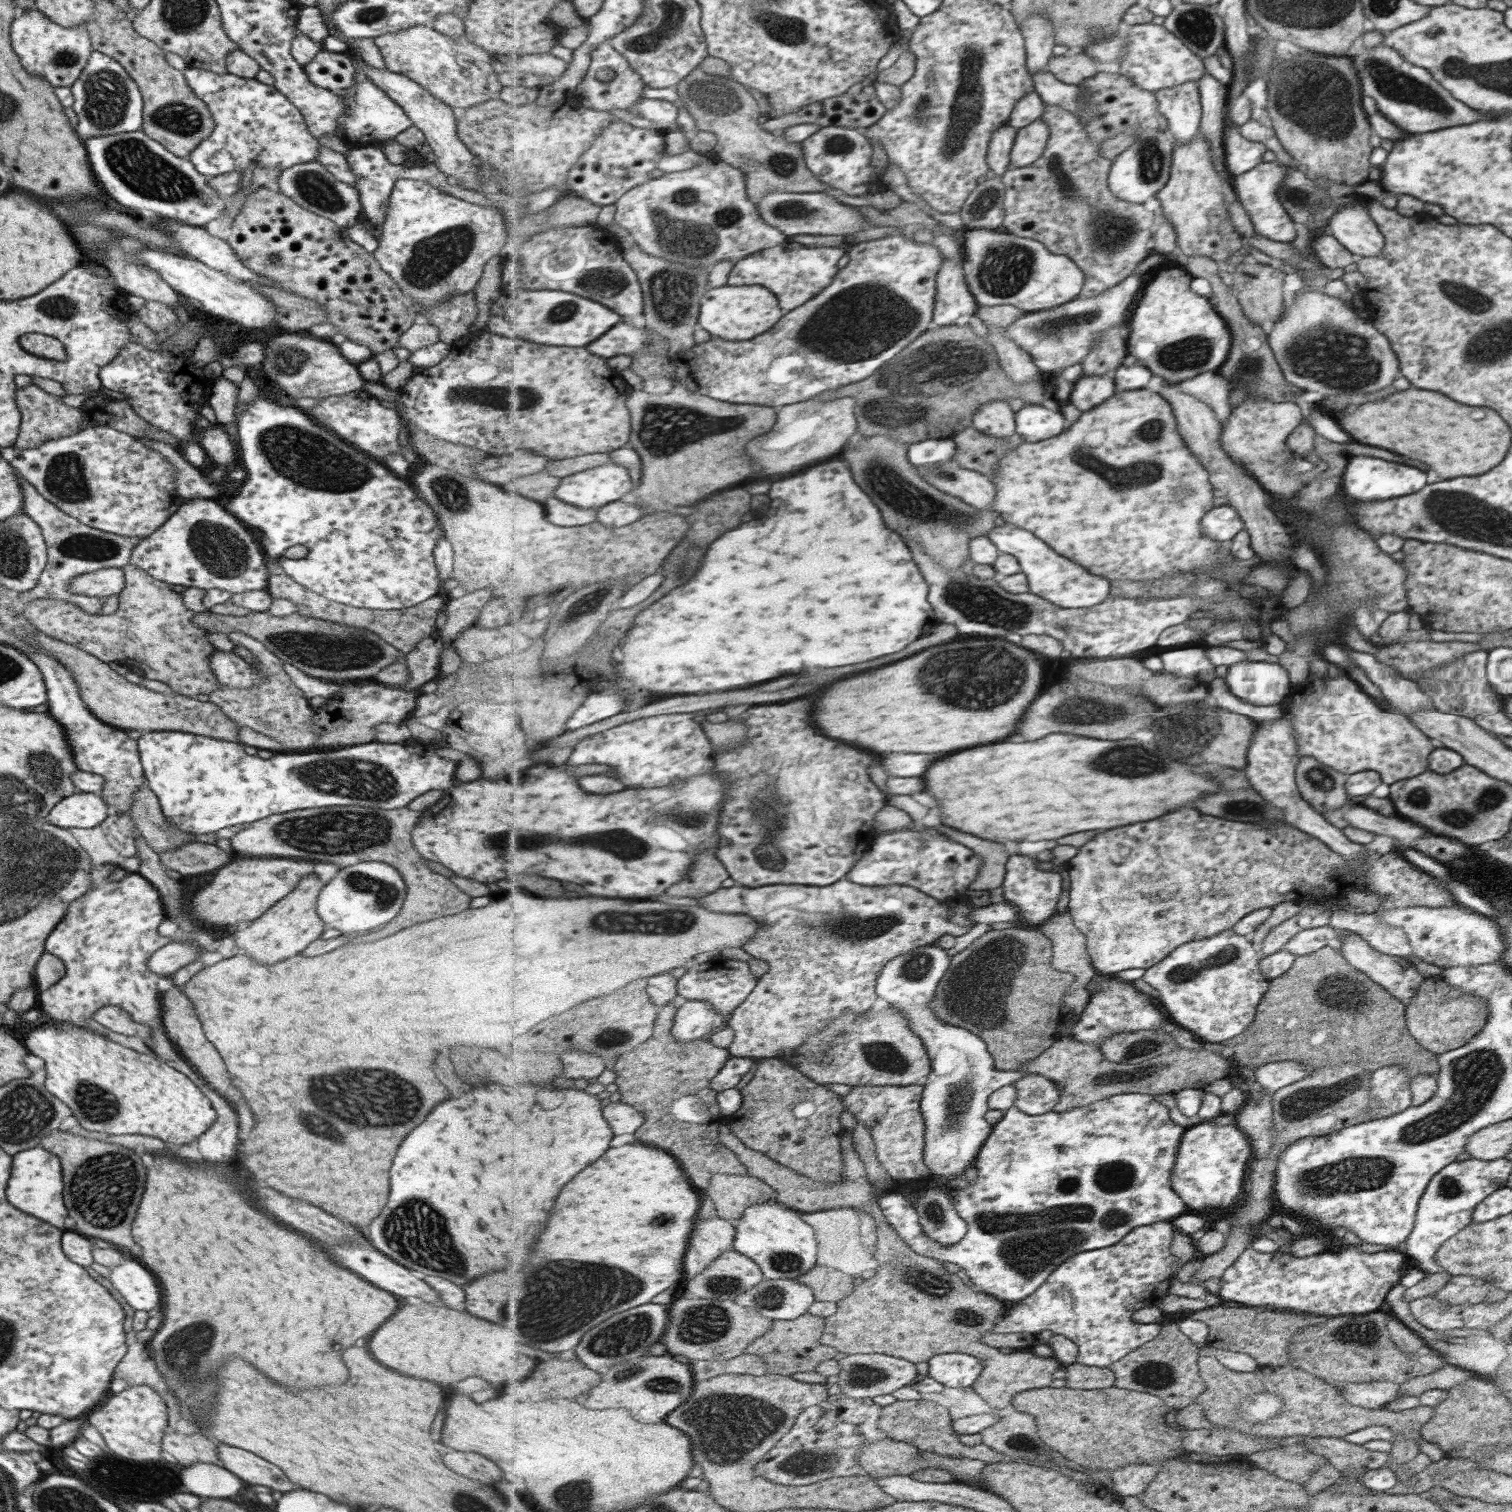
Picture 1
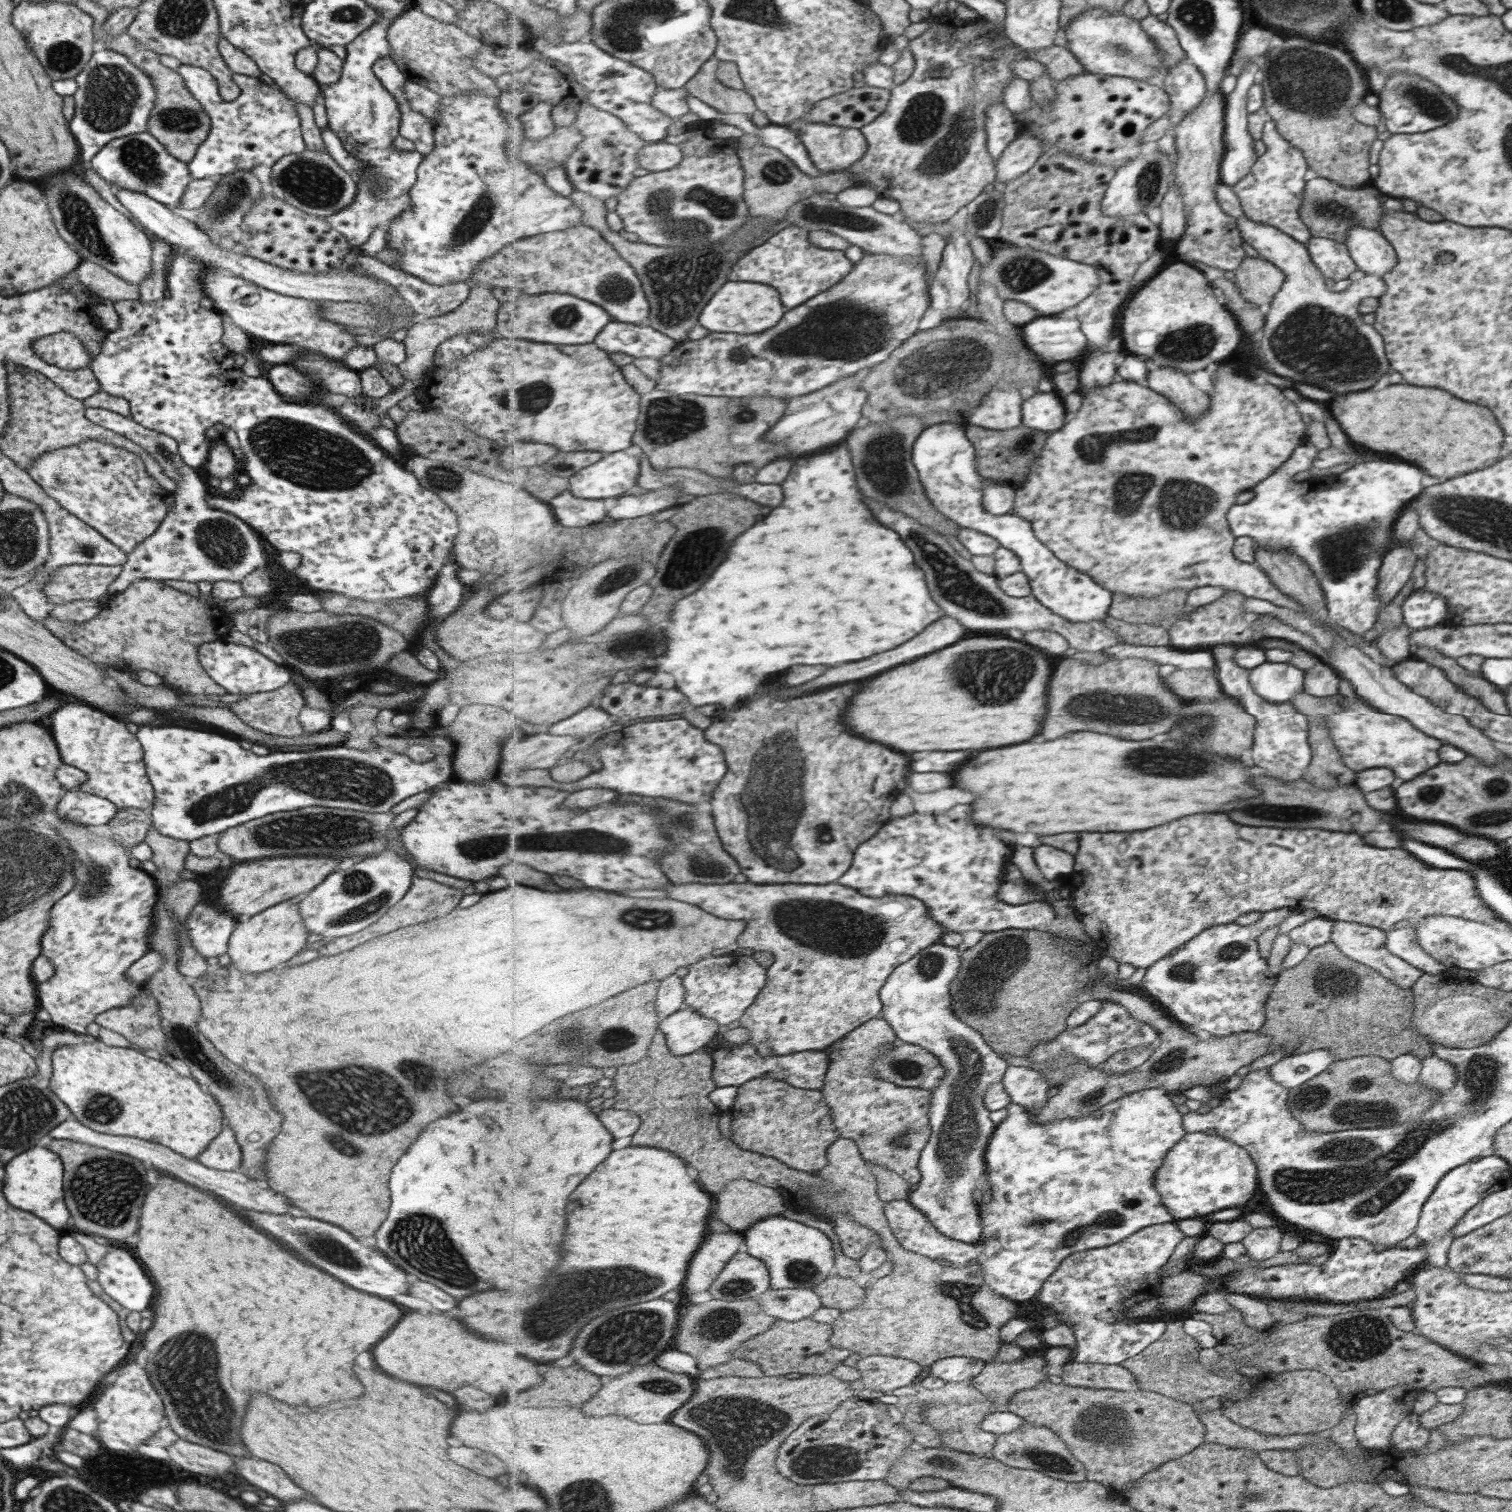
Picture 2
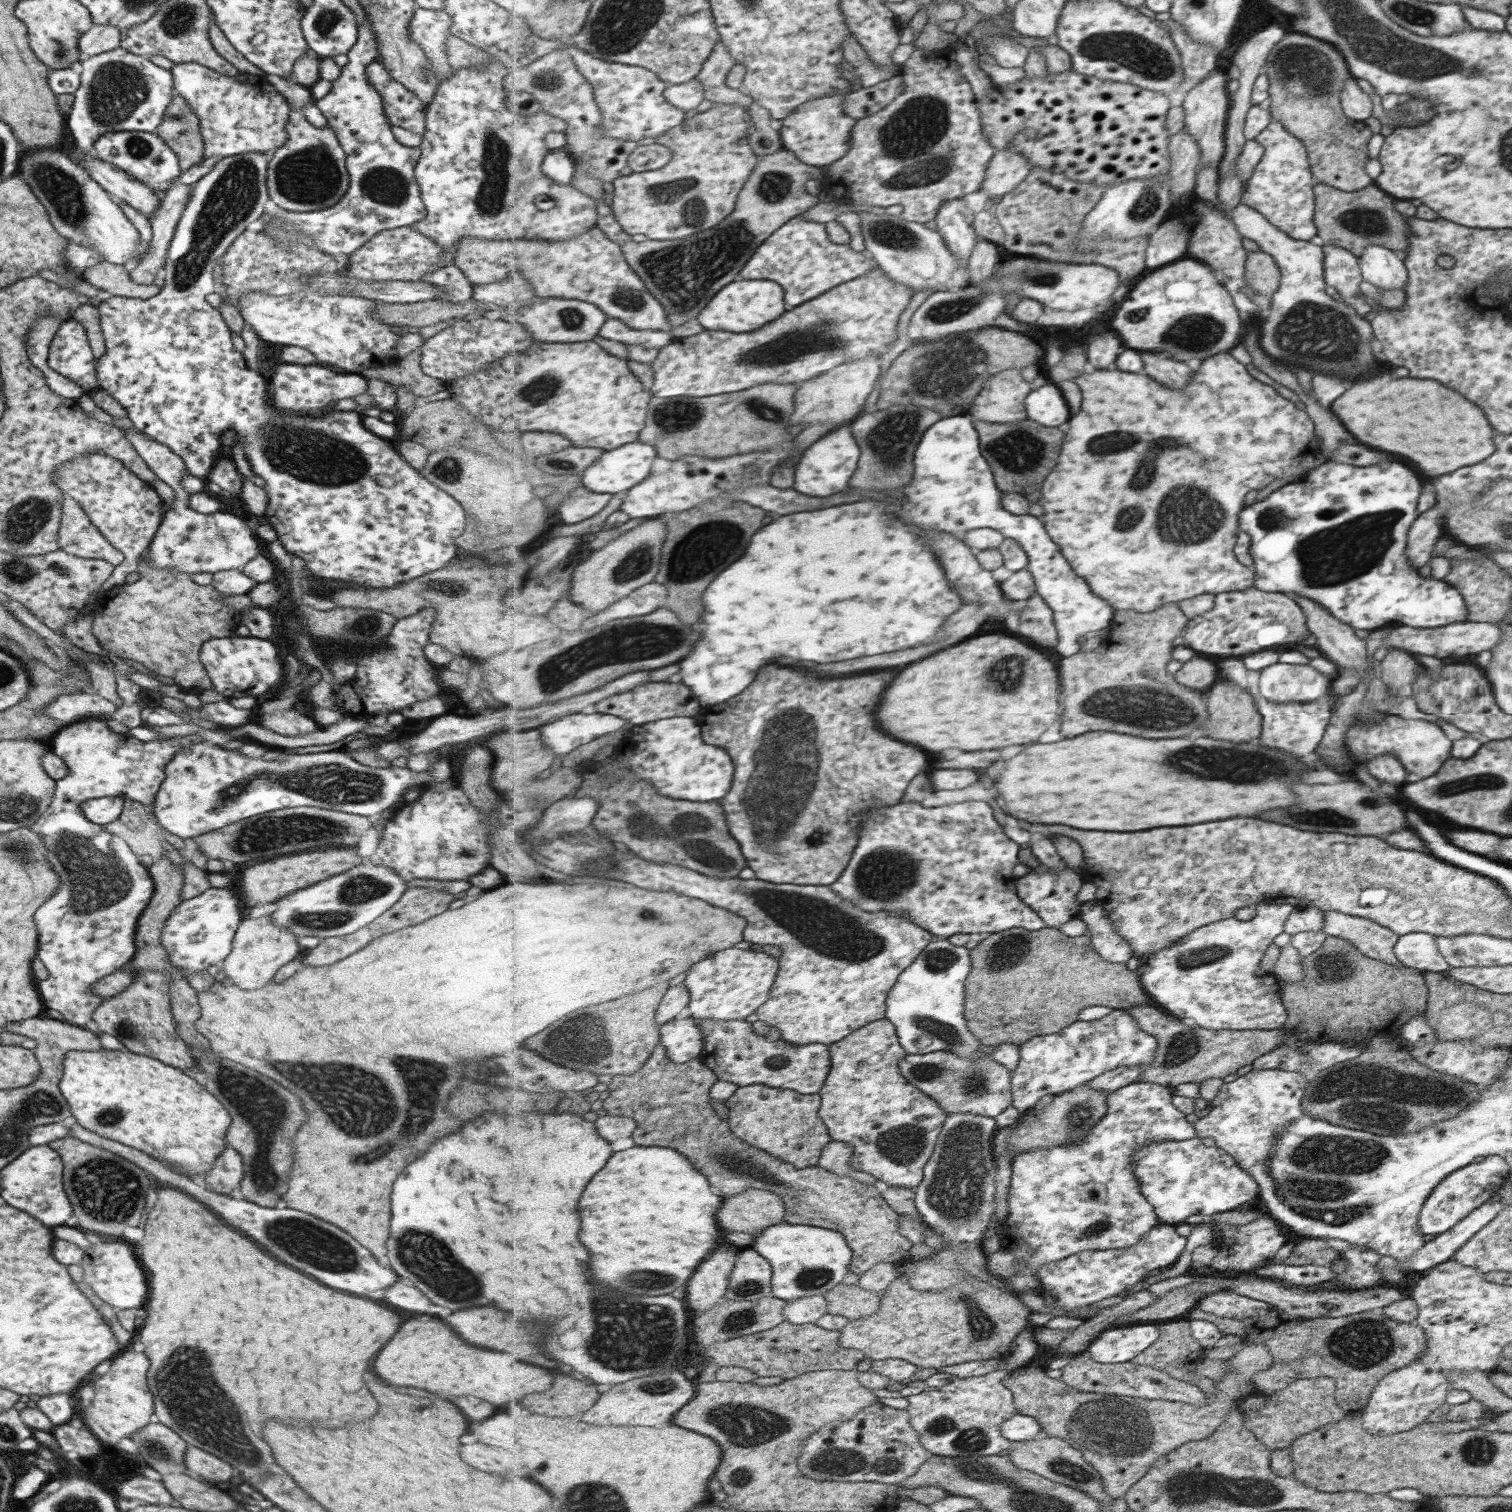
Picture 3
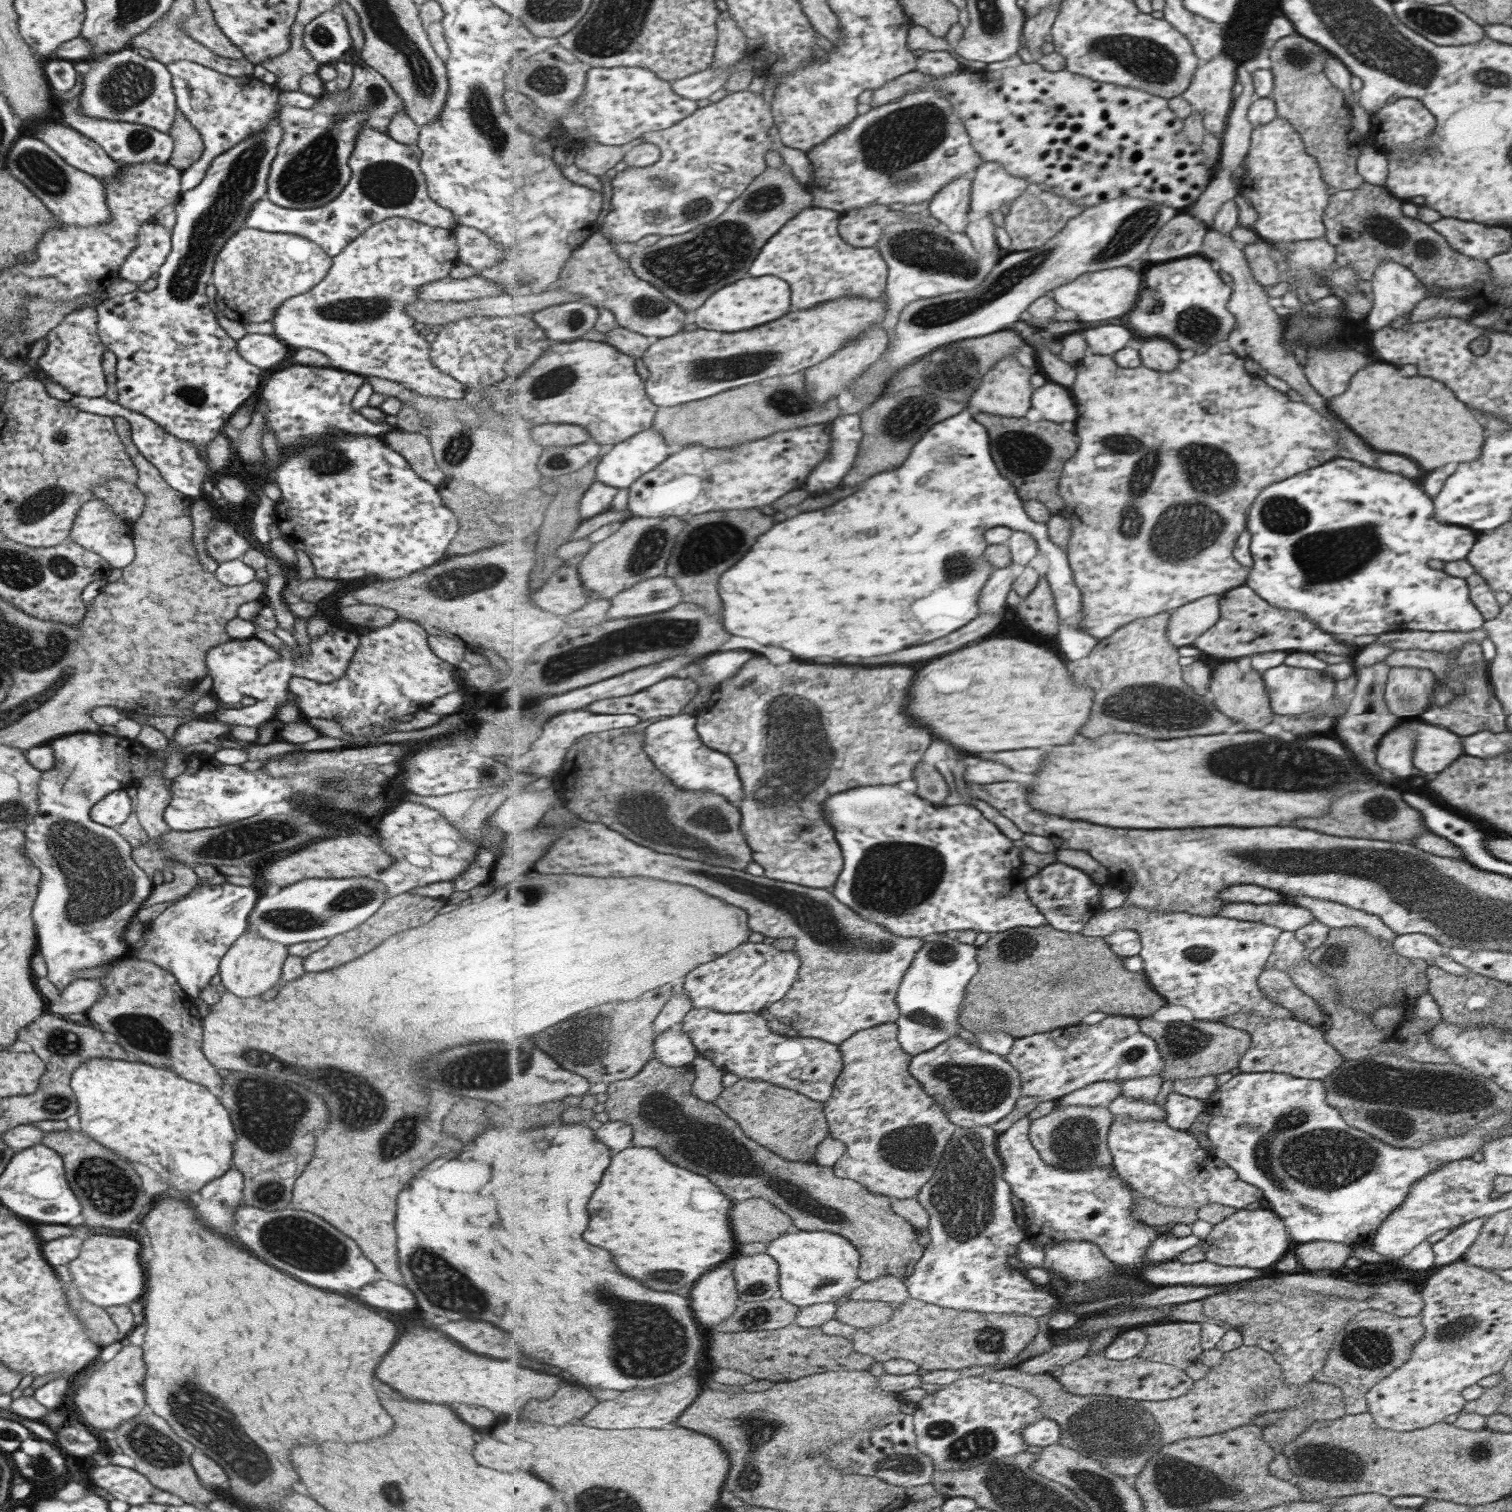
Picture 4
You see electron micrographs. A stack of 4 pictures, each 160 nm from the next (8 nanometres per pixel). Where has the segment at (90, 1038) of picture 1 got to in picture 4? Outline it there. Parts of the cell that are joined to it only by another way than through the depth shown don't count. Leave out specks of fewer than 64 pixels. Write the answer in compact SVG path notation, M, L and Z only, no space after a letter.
M87 1058L73 1072L70 1083L77 1101L80 1132L106 1149L121 1154L129 1162L137 1162L157 1172L167 1188L181 1196L191 1196L209 1181L219 1178L232 1166L236 1136L228 1110L204 1086L189 1082L171 1070L143 1062Z

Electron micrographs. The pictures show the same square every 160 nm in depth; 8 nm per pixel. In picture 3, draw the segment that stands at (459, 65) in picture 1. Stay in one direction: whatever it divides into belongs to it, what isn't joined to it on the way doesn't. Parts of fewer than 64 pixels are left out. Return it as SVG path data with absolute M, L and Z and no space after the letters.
M415 7L407 25L409 40L421 47L438 82L444 81L444 78L455 72L455 69L449 66L444 51L445 42L451 36L450 24L449 15L443 10Z

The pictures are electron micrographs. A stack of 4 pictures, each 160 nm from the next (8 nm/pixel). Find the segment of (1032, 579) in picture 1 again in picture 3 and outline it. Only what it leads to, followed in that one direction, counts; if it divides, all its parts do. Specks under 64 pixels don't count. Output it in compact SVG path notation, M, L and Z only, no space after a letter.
M969 413L941 419L927 429L914 456L917 478L913 478L913 486L905 490L905 498L841 504L825 510L781 516L753 536L743 558L721 572L705 592L703 600L707 610L703 622L707 628L703 630L703 640L695 646L693 654L681 662L683 682L689 684L702 707L706 709L735 698L755 680L755 674L763 666L781 656L819 664L843 662L915 648L915 644L923 644L939 634L939 628L963 606L964 600L956 586L947 580L939 556L925 546L921 538L923 530L939 530L963 540L970 530L989 527L1000 530L1006 538L1018 540L1029 555L1027 568L1034 574L1038 593L1054 610L1055 622L1061 628L1058 630L1059 654L1077 654L1081 648L1075 644L1081 636L1096 634L1111 625L1116 610L1076 573L1044 523L1039 518L1004 510L1004 492L997 488L991 466L981 454L975 421Z

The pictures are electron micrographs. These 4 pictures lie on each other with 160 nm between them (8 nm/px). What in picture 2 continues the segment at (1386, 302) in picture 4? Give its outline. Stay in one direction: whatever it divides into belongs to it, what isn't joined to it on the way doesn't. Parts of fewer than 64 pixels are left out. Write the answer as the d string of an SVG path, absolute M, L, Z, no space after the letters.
M1352 226L1343 244L1355 266L1365 275L1381 278L1396 265L1396 251L1378 231Z

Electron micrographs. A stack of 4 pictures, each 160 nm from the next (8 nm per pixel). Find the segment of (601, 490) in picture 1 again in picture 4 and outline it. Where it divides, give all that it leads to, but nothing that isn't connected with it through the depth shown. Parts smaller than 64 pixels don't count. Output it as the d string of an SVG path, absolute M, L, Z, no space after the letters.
M653 428L636 434L625 442L613 447L613 450L606 454L596 467L597 480L617 488L630 488L636 480L644 474L651 473L662 462L665 462L675 449L671 448L664 434Z

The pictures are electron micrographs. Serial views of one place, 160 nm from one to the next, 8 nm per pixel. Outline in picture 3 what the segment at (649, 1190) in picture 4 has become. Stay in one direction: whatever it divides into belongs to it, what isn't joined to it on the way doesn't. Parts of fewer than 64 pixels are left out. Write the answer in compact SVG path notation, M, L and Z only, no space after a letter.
M634 1146L627 1152L615 1152L615 1156L609 1160L609 1166L597 1174L581 1200L581 1242L585 1242L593 1254L593 1276L609 1282L609 1286L621 1286L621 1290L627 1294L655 1296L677 1294L677 1290L685 1290L697 1266L721 1244L723 1234L717 1222L717 1212L724 1204L724 1199L724 1196L721 1198L713 1194L709 1180L699 1174L685 1156L671 1148Z

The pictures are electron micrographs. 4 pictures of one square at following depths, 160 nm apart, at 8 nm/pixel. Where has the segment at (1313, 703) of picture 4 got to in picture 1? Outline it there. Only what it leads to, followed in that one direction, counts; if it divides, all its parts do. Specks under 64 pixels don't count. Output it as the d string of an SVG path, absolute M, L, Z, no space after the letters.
M1243 661L1219 670L1230 694L1253 706L1281 703L1289 694L1291 679L1279 663Z

